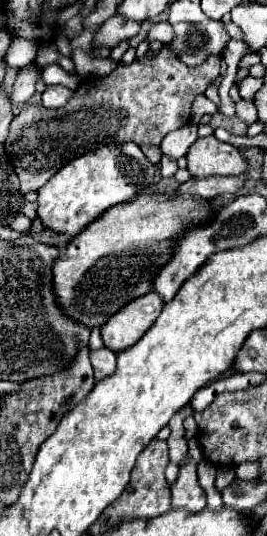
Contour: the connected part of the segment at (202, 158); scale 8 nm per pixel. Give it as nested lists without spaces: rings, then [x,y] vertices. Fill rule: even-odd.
[[[216,136],[198,138],[188,148],[186,160],[188,160],[188,172],[194,178],[238,176],[248,168],[240,150],[226,142],[220,142]]]

